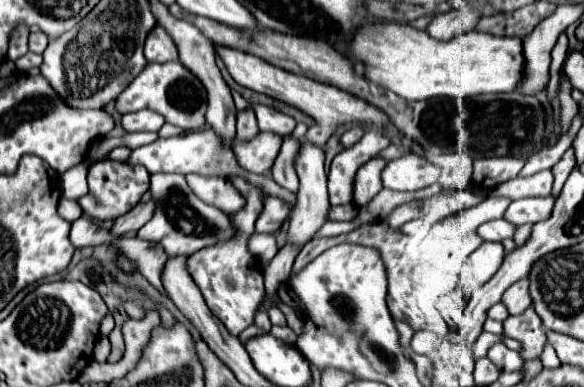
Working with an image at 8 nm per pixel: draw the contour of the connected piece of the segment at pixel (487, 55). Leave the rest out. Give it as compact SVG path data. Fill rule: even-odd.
M375 24L363 26L361 32L353 38L349 46L349 54L355 60L363 60L367 66L365 76L371 82L377 82L405 100L427 100L433 96L449 96L449 98L469 98L477 94L495 94L495 92L513 92L525 80L525 58L523 58L523 42L521 38L503 38L485 32L465 32L449 42L437 42L423 30L409 28L407 24Z

